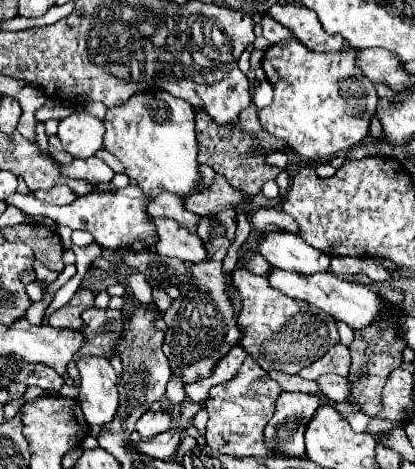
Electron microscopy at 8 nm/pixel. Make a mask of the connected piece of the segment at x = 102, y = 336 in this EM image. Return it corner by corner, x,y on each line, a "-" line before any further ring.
86,309
82,311
84,329
82,335
86,337
86,345
74,353
74,359
80,359
84,355
104,355
108,357
114,351
114,345
118,343
118,337
122,335
122,327
126,325
126,317
120,309

